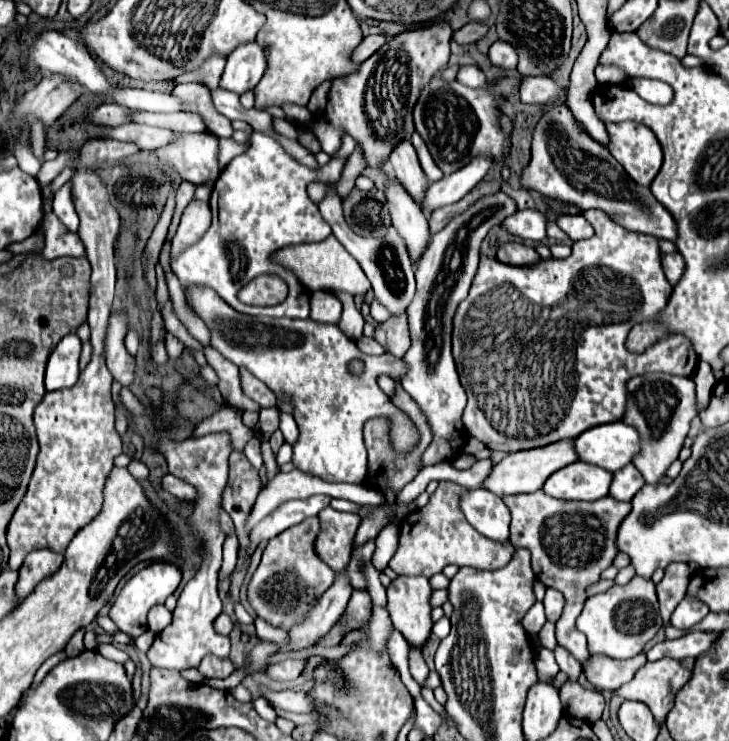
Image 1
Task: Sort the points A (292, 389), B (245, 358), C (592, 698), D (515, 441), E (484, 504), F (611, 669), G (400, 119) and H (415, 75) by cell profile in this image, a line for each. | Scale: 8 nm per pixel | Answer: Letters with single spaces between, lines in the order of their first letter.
A B
C
D
E
F
G H

